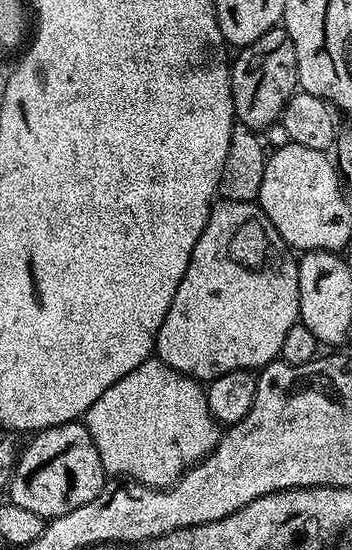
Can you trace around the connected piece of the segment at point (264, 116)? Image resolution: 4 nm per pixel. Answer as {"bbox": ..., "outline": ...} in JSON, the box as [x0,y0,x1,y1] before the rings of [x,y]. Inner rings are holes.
{"bbox":[230,25,299,133],"outline":[[[279,25],[252,41],[252,45],[241,48],[237,55],[238,60],[233,60],[230,69],[234,114],[239,124],[258,133],[261,127],[270,127],[273,123],[275,126],[281,120],[284,105],[299,90],[296,49],[286,28]]]}

